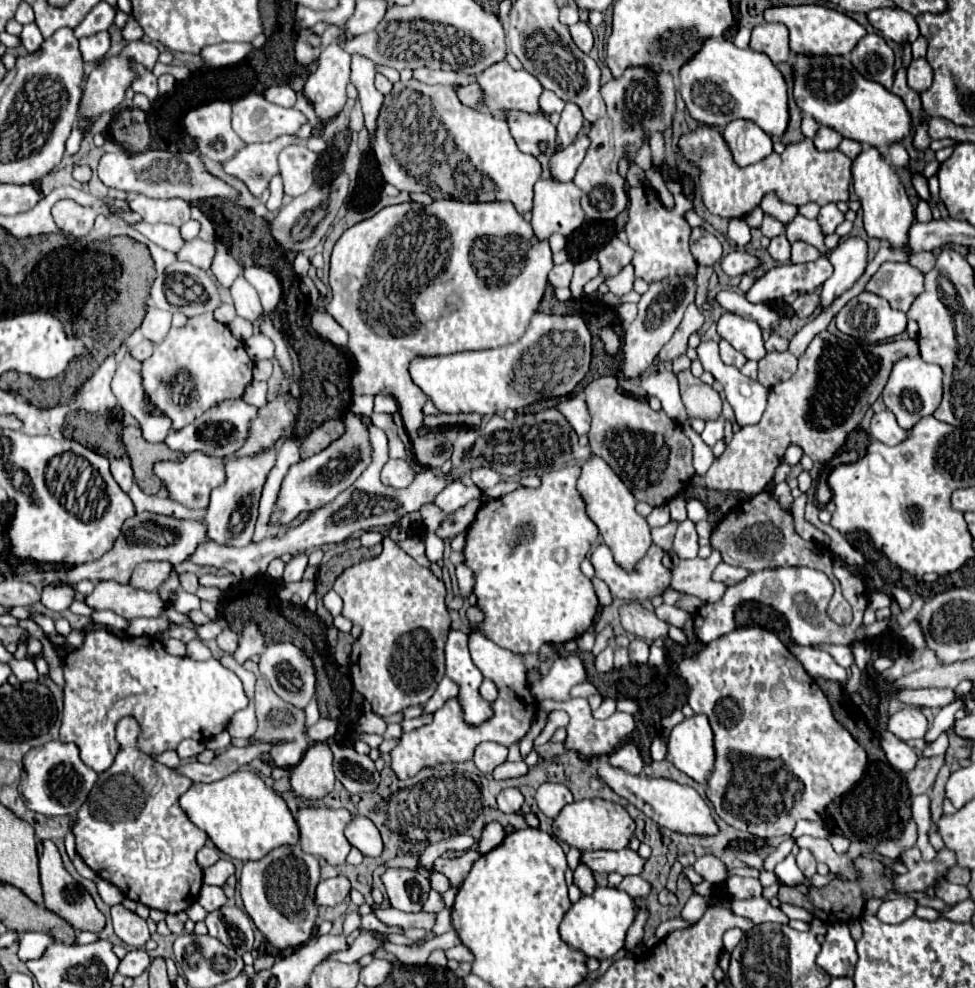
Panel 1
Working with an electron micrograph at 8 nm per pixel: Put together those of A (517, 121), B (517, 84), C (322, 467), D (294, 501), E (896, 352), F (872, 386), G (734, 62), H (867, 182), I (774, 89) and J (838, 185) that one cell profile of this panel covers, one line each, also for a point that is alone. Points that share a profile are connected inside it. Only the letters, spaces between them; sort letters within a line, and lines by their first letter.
A
B
C D
E F
G I
H
J

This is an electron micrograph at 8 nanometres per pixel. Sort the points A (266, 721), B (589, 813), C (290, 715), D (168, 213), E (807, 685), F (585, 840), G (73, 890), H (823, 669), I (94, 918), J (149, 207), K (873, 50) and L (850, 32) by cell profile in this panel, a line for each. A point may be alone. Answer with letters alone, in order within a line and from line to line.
A C
B F
D J
E
G I
H
K
L

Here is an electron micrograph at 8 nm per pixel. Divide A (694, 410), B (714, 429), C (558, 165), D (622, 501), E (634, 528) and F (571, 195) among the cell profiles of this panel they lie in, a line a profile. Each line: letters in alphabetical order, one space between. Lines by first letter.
A
B
C
D E
F

